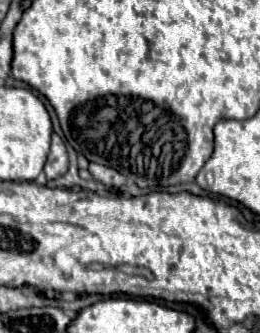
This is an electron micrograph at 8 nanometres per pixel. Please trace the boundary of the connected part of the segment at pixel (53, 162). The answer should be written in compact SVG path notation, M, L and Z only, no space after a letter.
M53 133L51 137L51 151L47 155L47 163L43 167L47 179L57 179L61 177L69 167L69 161L67 161L67 151L65 151L65 145L61 141L61 137L57 133Z

